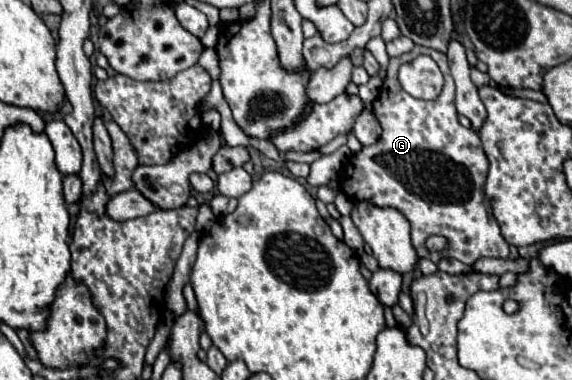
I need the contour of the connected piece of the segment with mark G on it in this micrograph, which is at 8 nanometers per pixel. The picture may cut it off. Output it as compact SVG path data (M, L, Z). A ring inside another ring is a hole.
M415 47L411 53L395 57L389 61L387 67L387 77L383 81L383 89L379 97L373 101L373 113L381 123L383 133L373 145L361 147L361 151L353 153L349 161L345 163L345 169L339 177L339 187L341 191L351 199L351 201L367 201L377 207L393 207L399 213L405 215L405 219L411 223L411 239L413 247L417 249L419 257L431 259L433 263L439 263L441 259L457 259L465 265L473 265L481 257L497 257L497 259L507 259L509 257L509 243L501 237L499 225L487 211L487 201L483 195L483 183L489 171L489 161L487 155L483 153L481 139L475 129L465 129L459 123L459 115L455 109L455 85L453 77L449 73L449 63L447 55L439 53L429 47ZM419 55L429 55L441 69L445 77L445 87L443 93L433 99L433 101L423 101L411 97L399 83L397 79L397 67L403 63L419 57ZM429 235L445 235L449 239L449 247L441 253L431 253L425 249L425 239Z

